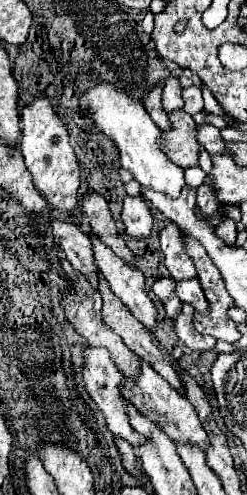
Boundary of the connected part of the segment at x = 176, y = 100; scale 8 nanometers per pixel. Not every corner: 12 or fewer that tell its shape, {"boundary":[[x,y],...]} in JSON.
{"boundary":[[177,77],[163,85],[163,107],[167,113],[183,109],[183,87]]}

